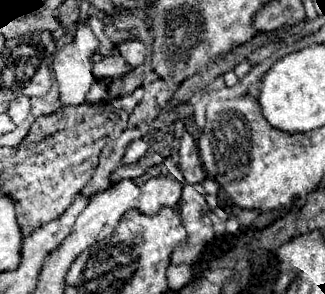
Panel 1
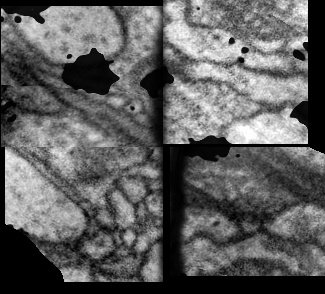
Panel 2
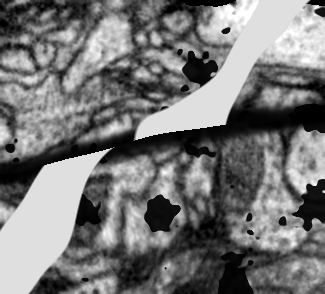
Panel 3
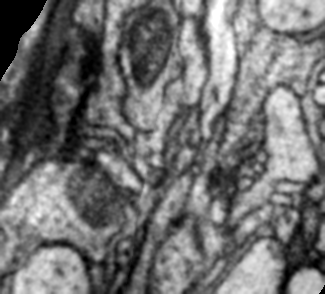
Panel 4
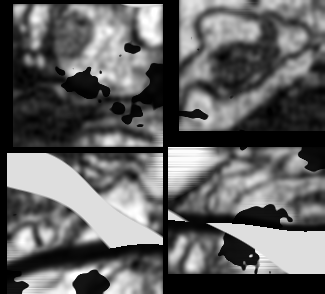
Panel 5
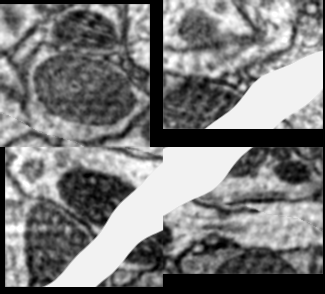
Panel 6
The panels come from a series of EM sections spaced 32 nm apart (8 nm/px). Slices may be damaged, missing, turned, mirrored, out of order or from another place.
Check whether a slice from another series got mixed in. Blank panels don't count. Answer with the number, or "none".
6

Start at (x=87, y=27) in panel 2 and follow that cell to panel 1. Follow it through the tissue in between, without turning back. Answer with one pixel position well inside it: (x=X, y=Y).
(x=303, y=92)

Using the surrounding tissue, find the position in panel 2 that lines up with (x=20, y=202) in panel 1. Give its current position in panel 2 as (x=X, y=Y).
(x=232, y=125)

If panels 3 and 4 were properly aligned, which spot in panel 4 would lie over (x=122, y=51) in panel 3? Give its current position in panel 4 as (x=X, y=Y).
(x=277, y=163)

